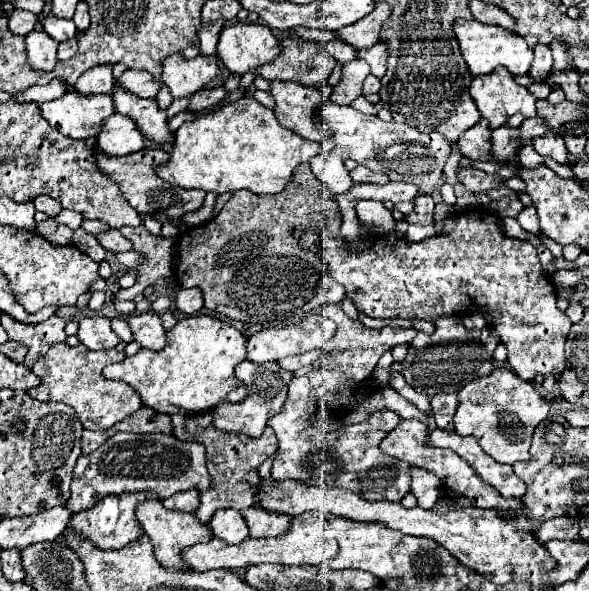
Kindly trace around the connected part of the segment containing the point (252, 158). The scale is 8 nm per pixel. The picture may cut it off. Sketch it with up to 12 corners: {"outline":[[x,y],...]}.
{"outline":[[246,96],[184,122],[156,176],[282,192],[318,142]]}

